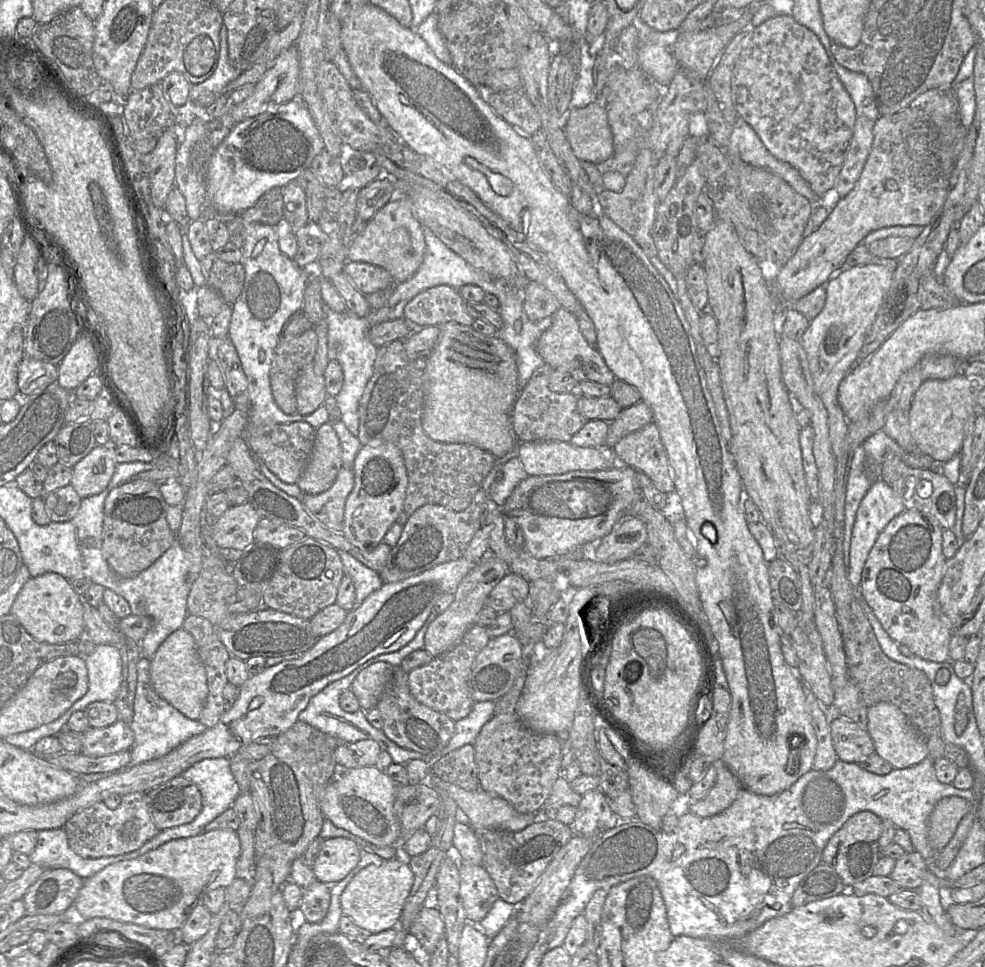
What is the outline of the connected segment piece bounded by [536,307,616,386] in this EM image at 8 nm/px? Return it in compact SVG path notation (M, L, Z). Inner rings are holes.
M562 307L552 315L552 324L540 336L536 343L536 350L546 364L554 370L566 369L579 383L590 380L612 386L616 380L596 347L590 345L584 338L575 315Z

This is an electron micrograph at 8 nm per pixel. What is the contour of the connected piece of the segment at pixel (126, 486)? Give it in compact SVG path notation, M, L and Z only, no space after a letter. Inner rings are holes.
M130 480L114 488L104 503L102 553L119 576L131 578L149 568L176 541L167 521L168 504L156 484Z

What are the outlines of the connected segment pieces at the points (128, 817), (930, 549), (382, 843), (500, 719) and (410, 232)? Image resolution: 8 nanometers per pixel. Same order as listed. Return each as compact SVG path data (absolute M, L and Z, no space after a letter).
M147 792L122 796L120 805L109 809L102 801L74 814L64 825L70 848L83 858L118 856L133 852L158 834L147 804Z
M906 509L894 517L879 534L861 575L860 591L879 622L898 644L904 644L911 652L934 662L951 661L949 641L953 635L952 621L938 609L937 591L941 584L946 557L943 553L943 528L932 515Z
M374 766L352 768L335 776L325 787L320 801L324 818L335 826L378 847L388 847L400 841L401 827L394 803L396 783Z
M517 712L494 714L482 727L473 747L479 788L505 799L521 814L537 813L551 794L560 776L560 739L527 727Z
M396 196L367 222L364 231L351 242L347 260L384 268L396 283L401 283L416 273L423 261L425 248L423 225L416 217L410 201L405 196Z

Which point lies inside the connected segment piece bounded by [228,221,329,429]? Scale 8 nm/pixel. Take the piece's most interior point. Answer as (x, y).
(273, 291)

